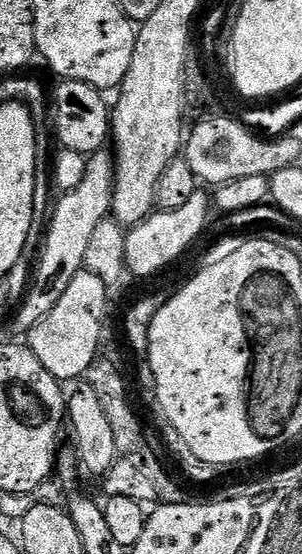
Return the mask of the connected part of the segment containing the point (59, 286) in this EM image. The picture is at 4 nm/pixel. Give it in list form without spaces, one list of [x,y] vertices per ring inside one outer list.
[[[102,151],[88,154],[83,183],[79,183],[79,187],[75,187],[69,193],[60,194],[61,202],[58,205],[56,202],[47,222],[45,240],[39,250],[41,262],[38,263],[37,274],[33,277],[34,285],[30,287],[29,294],[26,295],[25,302],[22,303],[21,310],[17,313],[17,325],[22,331],[33,329],[35,323],[39,323],[39,319],[43,319],[47,315],[47,311],[51,311],[51,307],[55,307],[55,303],[59,303],[59,298],[63,296],[63,291],[67,291],[71,279],[75,279],[78,271],[85,267],[87,243],[91,243],[91,235],[95,232],[95,227],[99,227],[99,223],[107,220],[113,207],[114,164],[115,157],[112,152]]]

